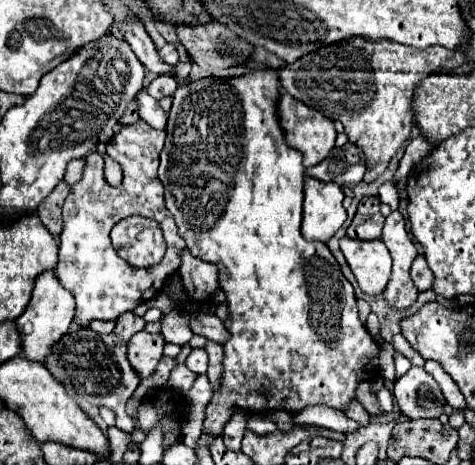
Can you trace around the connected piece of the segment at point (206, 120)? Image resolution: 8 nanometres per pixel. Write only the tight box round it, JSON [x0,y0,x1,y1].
[158,70,380,436]

